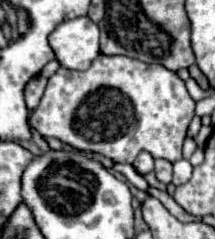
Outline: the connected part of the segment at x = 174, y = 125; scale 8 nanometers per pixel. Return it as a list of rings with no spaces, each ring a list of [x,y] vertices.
[[[99,54],[89,70],[75,72],[59,68],[45,88],[39,106],[31,112],[29,124],[43,136],[59,138],[61,142],[87,152],[97,152],[113,162],[131,164],[141,150],[147,150],[153,158],[175,162],[181,158],[187,126],[195,116],[195,102],[187,94],[185,82],[171,70],[157,64],[143,64],[125,56]]]

